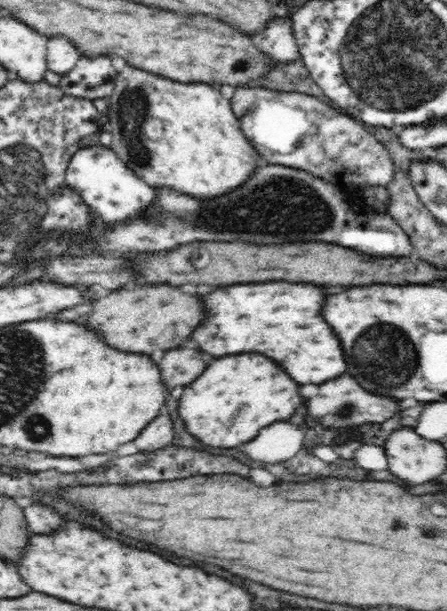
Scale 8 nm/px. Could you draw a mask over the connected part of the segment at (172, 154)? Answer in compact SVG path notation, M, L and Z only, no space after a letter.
M125 65L117 73L108 116L111 124L110 147L139 179L157 191L173 191L195 200L213 200L243 185L256 170L259 152L241 129L232 102L208 83L179 83L167 77Z

